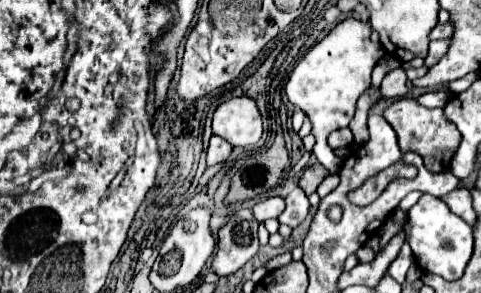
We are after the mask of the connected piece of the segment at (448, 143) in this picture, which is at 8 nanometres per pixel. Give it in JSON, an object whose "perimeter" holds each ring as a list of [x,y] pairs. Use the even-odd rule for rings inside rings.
{"perimeter":[[[402,98],[384,110],[384,118],[394,128],[396,136],[398,136],[398,144],[402,150],[410,150],[410,152],[420,154],[424,160],[424,166],[430,172],[448,170],[448,164],[450,164],[458,144],[460,144],[460,132],[446,118],[442,108],[424,108],[414,98]]]}

